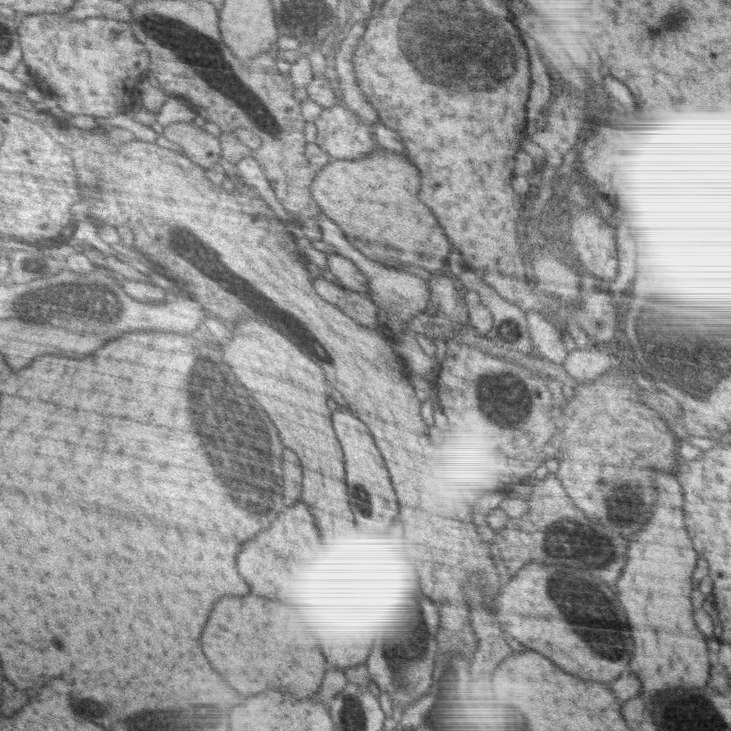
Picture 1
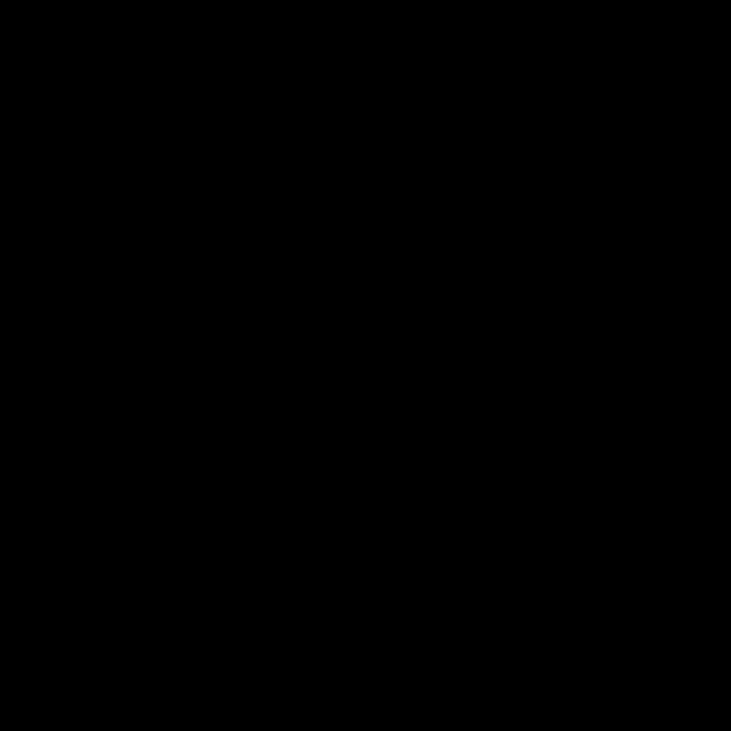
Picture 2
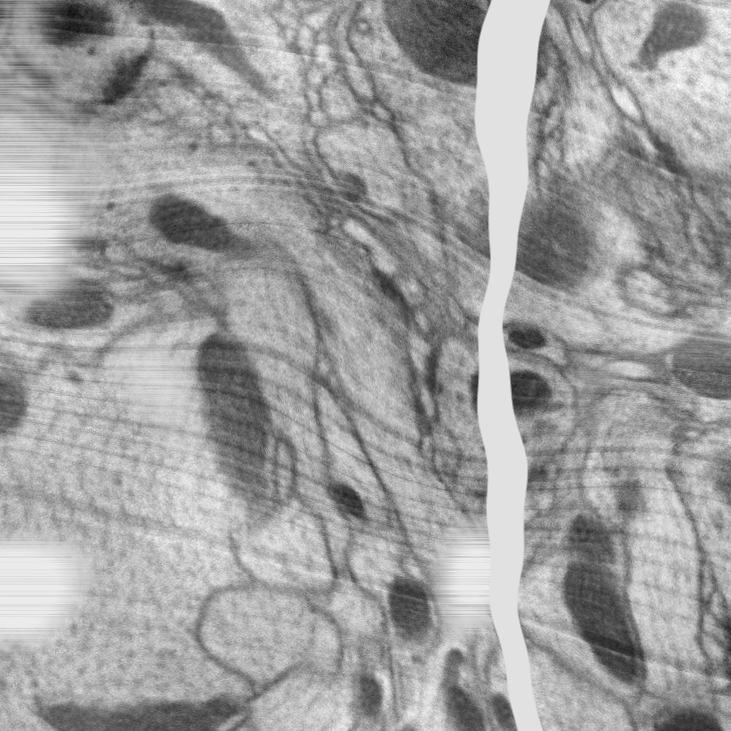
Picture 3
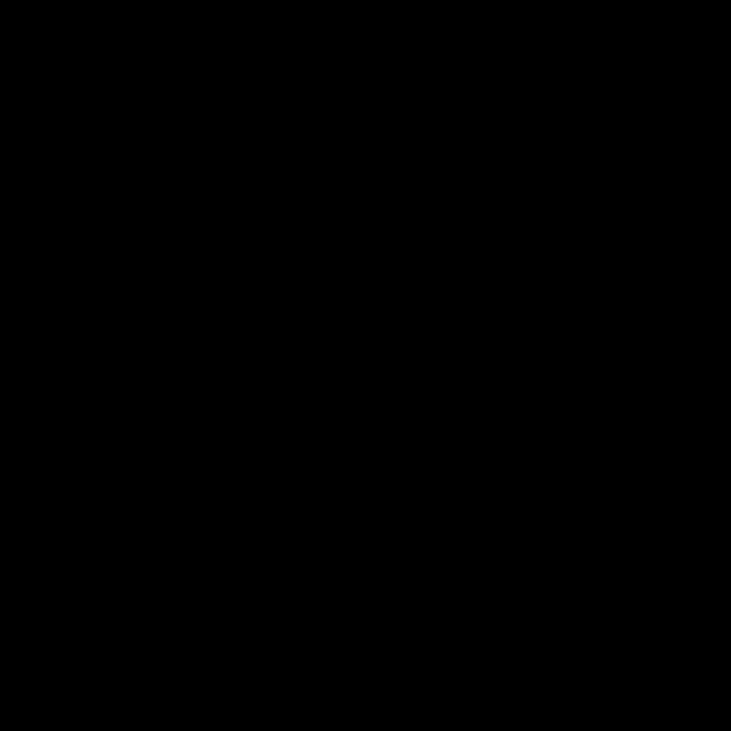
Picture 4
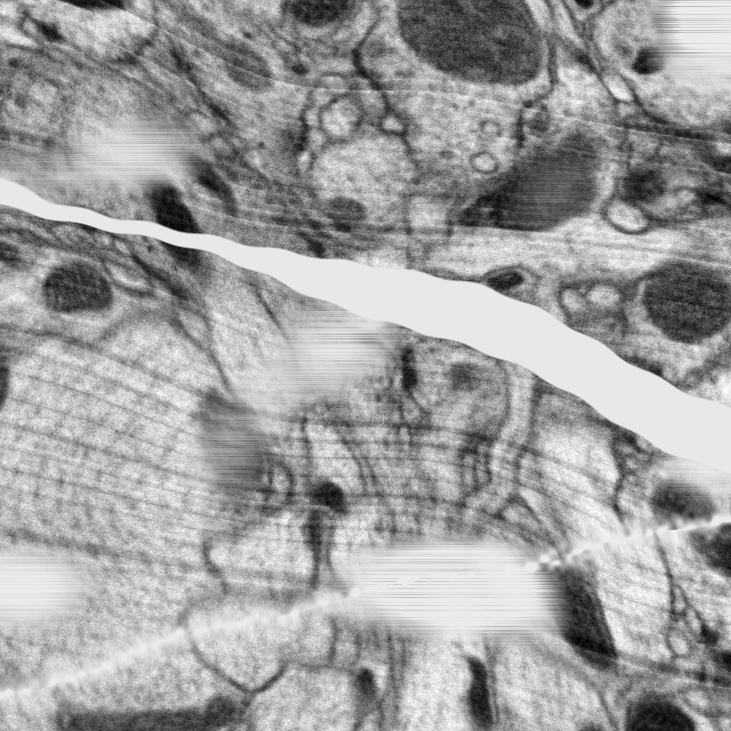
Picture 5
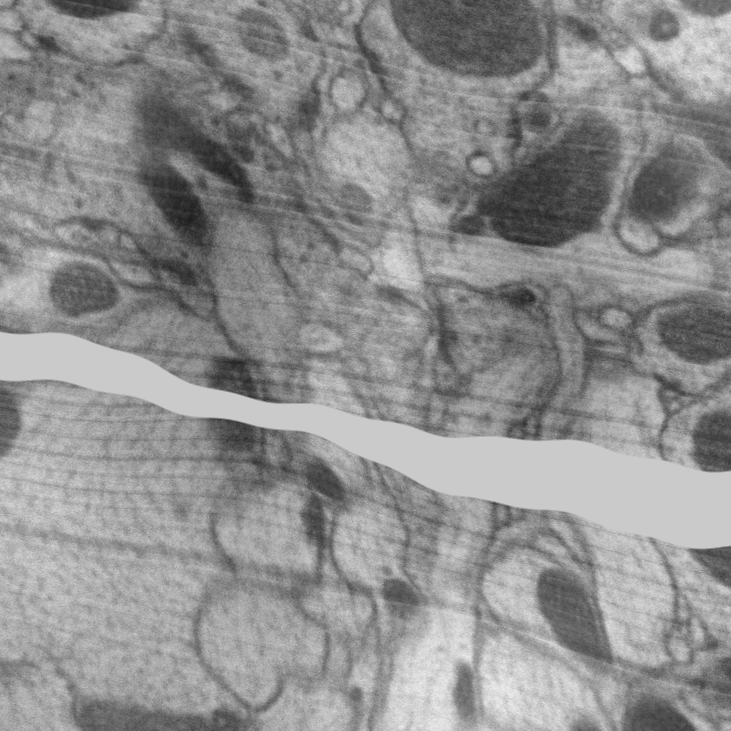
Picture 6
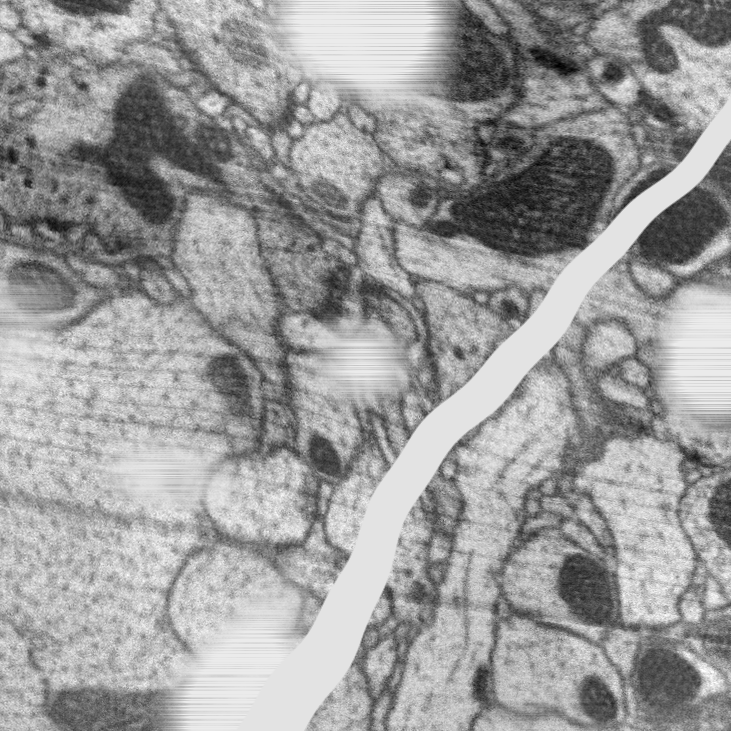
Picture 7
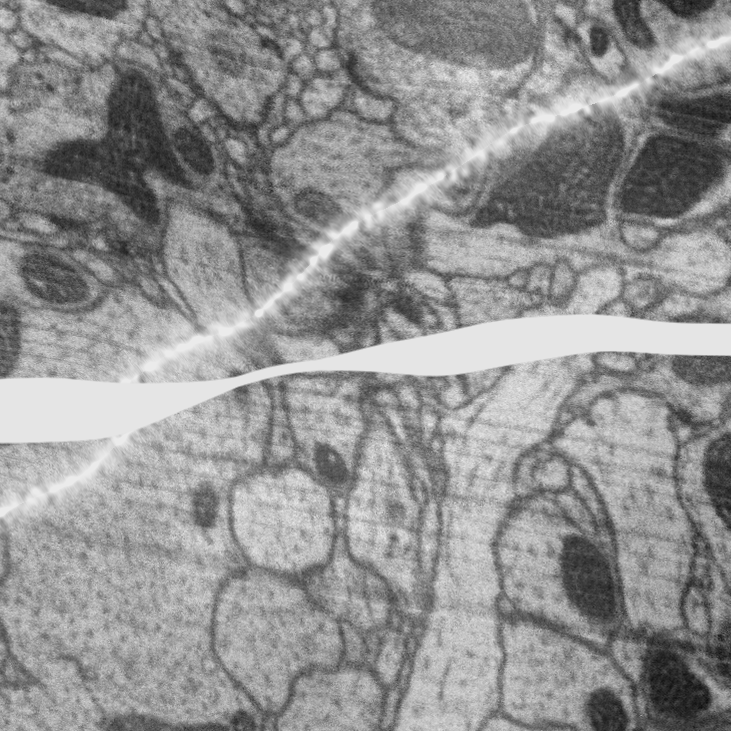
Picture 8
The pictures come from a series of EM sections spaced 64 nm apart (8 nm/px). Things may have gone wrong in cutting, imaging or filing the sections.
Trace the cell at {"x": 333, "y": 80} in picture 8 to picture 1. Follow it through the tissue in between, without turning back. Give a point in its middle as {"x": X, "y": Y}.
{"x": 345, "y": 135}

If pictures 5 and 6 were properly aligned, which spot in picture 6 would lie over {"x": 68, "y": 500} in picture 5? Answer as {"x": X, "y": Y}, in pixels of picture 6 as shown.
{"x": 96, "y": 505}

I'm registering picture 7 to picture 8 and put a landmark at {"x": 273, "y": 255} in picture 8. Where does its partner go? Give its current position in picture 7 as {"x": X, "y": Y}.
{"x": 287, "y": 227}

